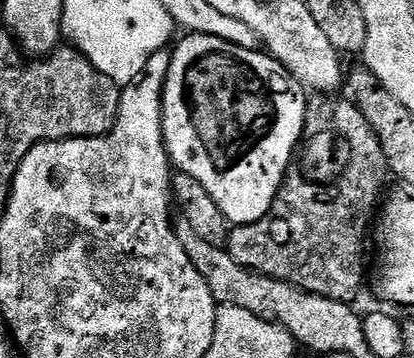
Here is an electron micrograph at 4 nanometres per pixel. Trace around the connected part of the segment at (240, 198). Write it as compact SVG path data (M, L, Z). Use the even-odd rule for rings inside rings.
M188 32L183 42L179 46L174 46L171 54L171 66L167 72L167 78L163 81L164 90L164 137L167 143L167 153L171 156L171 162L179 173L189 175L213 195L213 203L221 207L221 211L227 217L232 226L248 225L257 219L261 219L273 207L275 197L279 194L280 187L283 186L283 179L287 175L287 170L291 168L297 157L297 150L305 137L307 119L309 116L309 104L307 105L308 90L303 82L296 79L284 65L272 57L267 51L256 49L246 49L235 46L225 39L214 38L213 35L197 34Z

